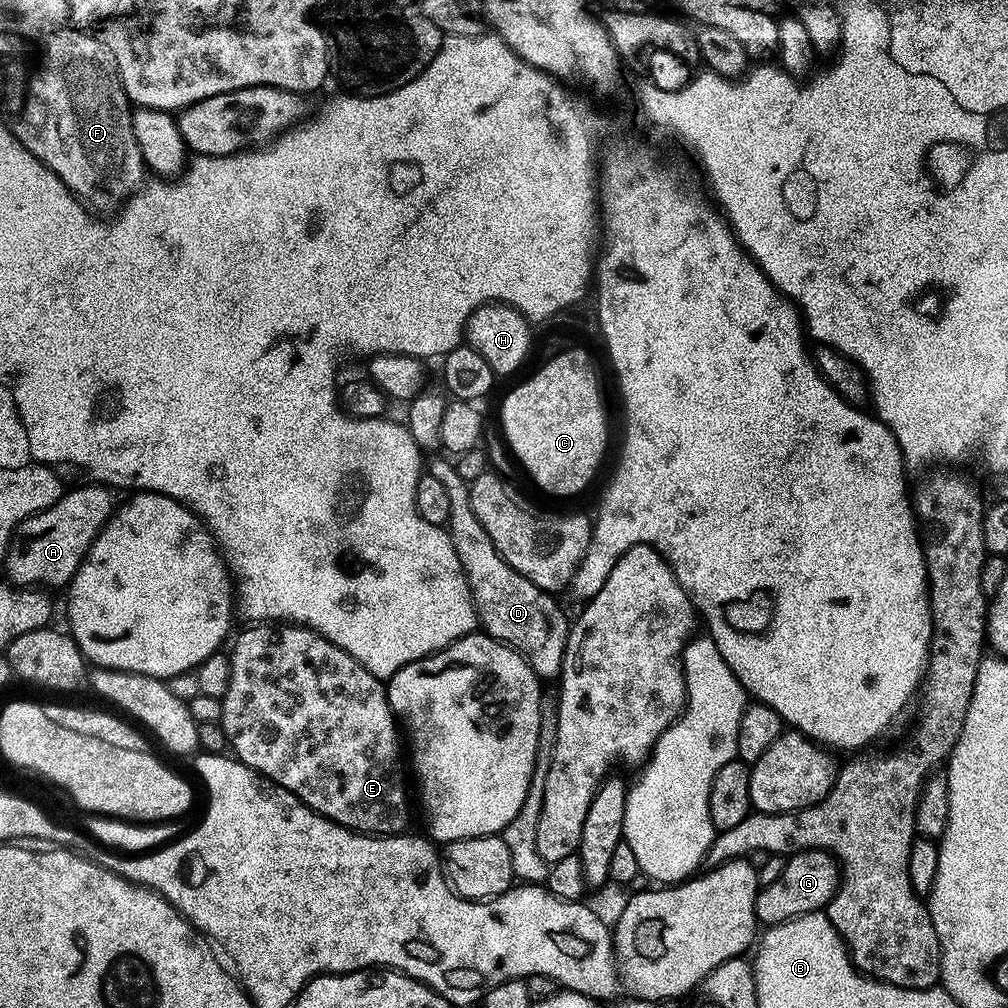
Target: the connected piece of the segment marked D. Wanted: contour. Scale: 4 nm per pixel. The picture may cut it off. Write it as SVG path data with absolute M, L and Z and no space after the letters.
M448 460L434 461L429 468L427 465L426 472L427 475L438 478L442 486L446 486L446 494L450 497L450 518L446 531L454 542L458 562L462 562L464 577L472 591L479 627L495 640L501 640L519 652L541 681L555 681L564 667L570 616L568 620L553 593L540 589L534 582L530 582L530 578L518 574L518 570L514 570L514 566L510 566L510 562L502 558L496 543L492 541L490 534L486 534L486 526L478 522L478 514L472 505L469 481L464 480L462 474L458 474L455 463Z

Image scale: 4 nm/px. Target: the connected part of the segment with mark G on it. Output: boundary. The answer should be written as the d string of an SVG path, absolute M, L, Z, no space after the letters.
M820 848L791 853L785 859L782 874L774 882L763 885L756 893L756 919L761 925L771 926L793 920L807 912L827 909L840 886L842 873L837 859Z

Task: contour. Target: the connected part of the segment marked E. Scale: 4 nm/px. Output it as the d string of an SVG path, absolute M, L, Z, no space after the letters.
M256 622L251 626L244 626L240 633L235 633L231 641L230 655L230 686L226 686L226 694L220 705L219 725L224 728L227 743L234 753L235 759L241 760L246 766L250 766L255 772L259 772L266 780L282 786L287 792L293 792L299 800L310 810L314 810L319 816L333 820L344 828L350 828L354 832L365 834L400 834L405 831L408 824L408 812L400 808L404 804L404 772L400 769L400 732L398 718L392 712L388 701L388 690L385 681L379 676L370 674L370 670L355 660L346 650L334 646L322 634L318 634L312 628L306 628L303 624L291 622Z

